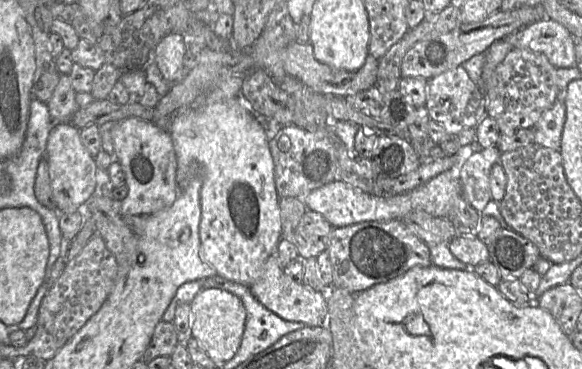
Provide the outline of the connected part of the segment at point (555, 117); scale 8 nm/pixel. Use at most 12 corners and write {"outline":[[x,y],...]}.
{"outline":[[556,100],[532,127],[535,143],[559,151],[565,103]]}

